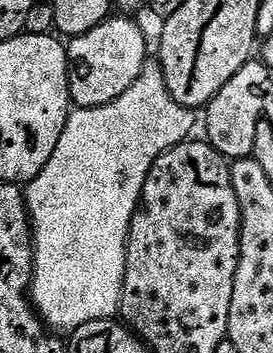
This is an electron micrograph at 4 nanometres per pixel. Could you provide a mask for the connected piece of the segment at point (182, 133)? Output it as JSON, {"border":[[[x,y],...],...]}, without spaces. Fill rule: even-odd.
{"border":[[[157,57],[146,58],[143,69],[139,77],[123,93],[123,97],[115,97],[113,103],[99,105],[98,107],[79,107],[69,112],[69,120],[63,129],[63,137],[59,137],[59,145],[55,145],[55,153],[51,153],[51,161],[43,165],[43,173],[35,177],[24,188],[25,204],[29,210],[29,220],[33,226],[33,281],[31,284],[31,298],[33,306],[37,308],[38,315],[45,321],[45,326],[57,333],[72,333],[77,331],[83,325],[91,321],[100,319],[114,318],[121,310],[121,290],[125,280],[125,266],[127,265],[127,237],[131,229],[133,214],[138,205],[141,204],[141,190],[147,181],[147,173],[151,173],[151,165],[163,153],[167,153],[172,147],[177,147],[190,138],[193,126],[198,126],[199,119],[195,116],[194,108],[179,105],[175,97],[167,89],[167,77],[163,77],[161,60]]]}

